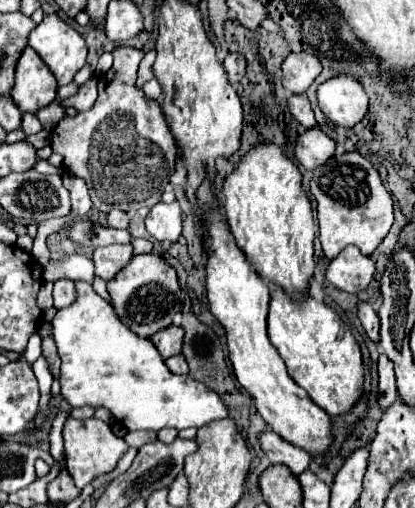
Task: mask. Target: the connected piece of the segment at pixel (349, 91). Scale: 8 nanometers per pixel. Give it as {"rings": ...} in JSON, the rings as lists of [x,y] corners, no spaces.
{"rings":[[[332,77],[318,87],[318,105],[336,125],[354,127],[368,111],[368,97],[352,77]]]}

